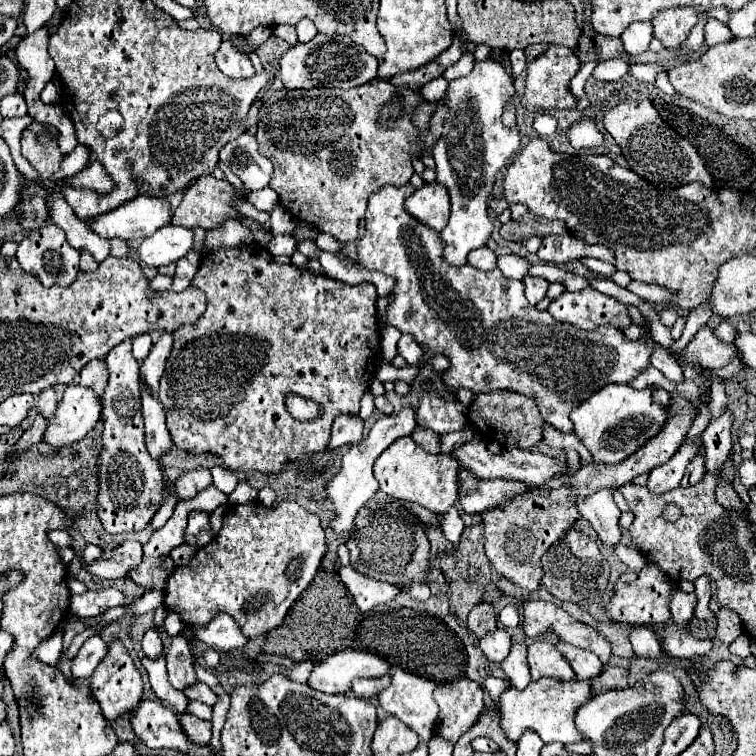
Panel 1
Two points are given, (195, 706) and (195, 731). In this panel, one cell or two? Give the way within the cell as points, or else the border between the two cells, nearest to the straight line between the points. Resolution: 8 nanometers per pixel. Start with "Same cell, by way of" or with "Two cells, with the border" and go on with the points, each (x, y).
Two cells, with the border (189, 712), (191, 714), (196, 715), (196, 717), (199, 717), (200, 719), (211, 721)

